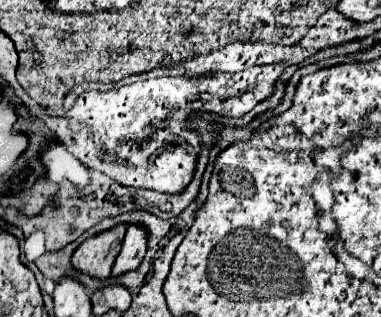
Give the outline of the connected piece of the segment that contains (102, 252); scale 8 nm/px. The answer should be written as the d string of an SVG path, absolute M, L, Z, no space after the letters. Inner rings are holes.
M117 224L111 230L99 232L87 238L73 254L73 266L97 278L109 278L121 242L125 238L125 224Z

